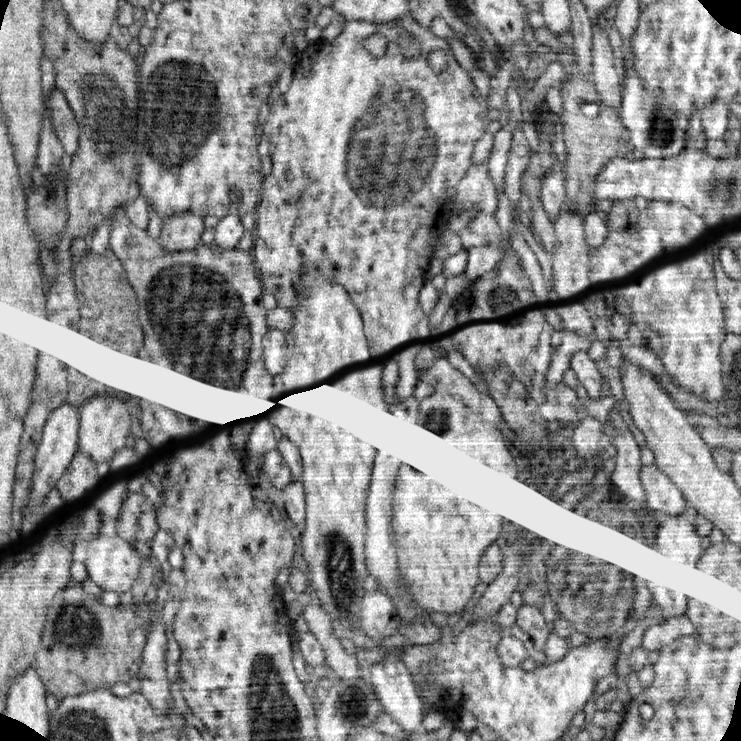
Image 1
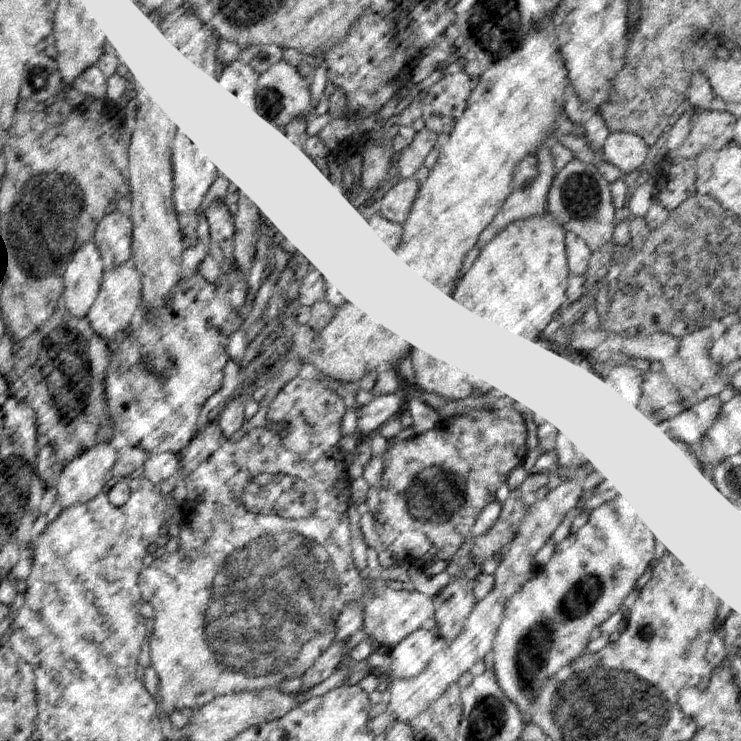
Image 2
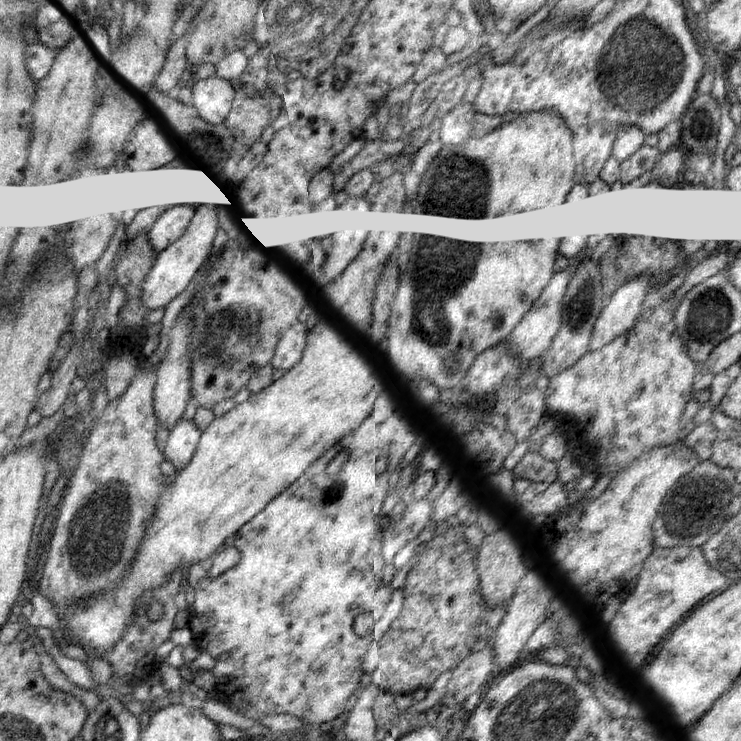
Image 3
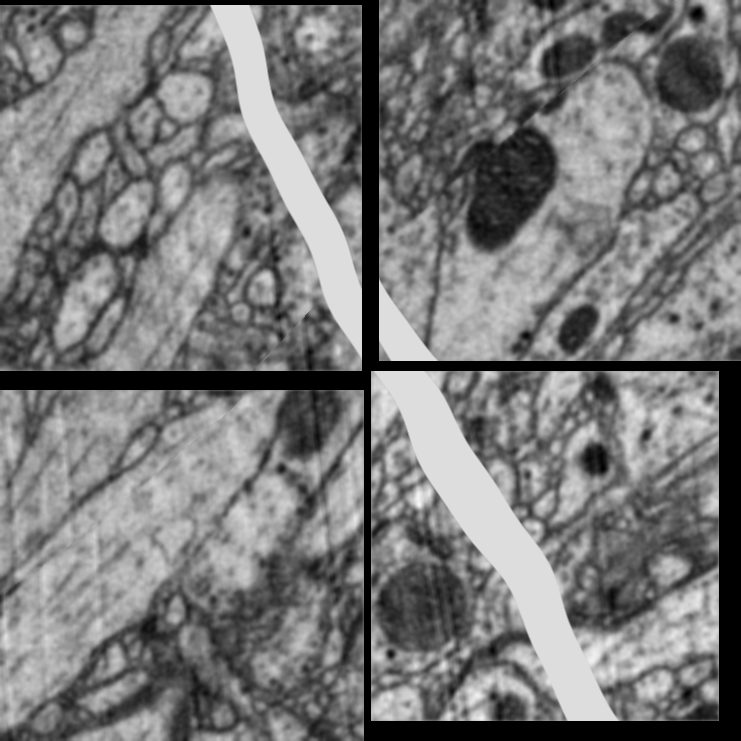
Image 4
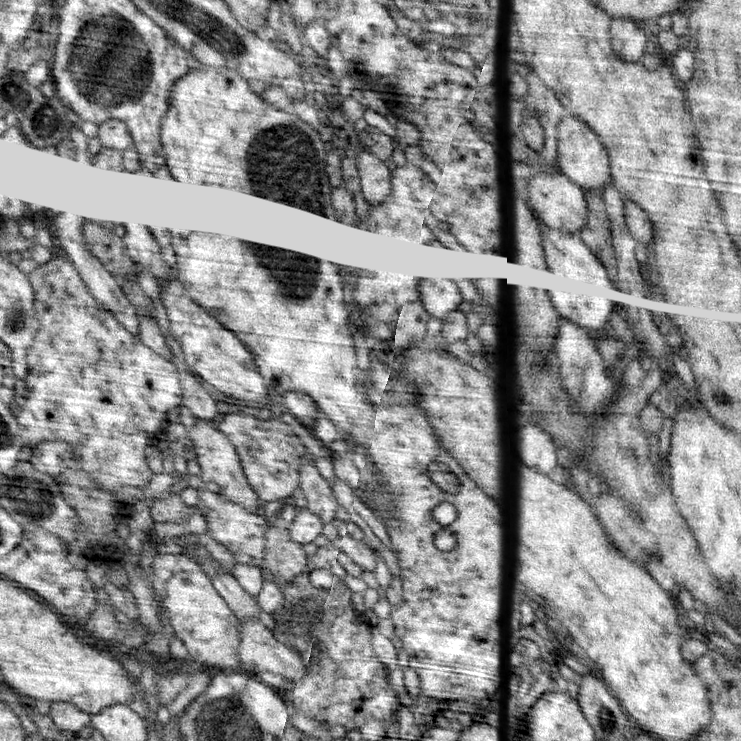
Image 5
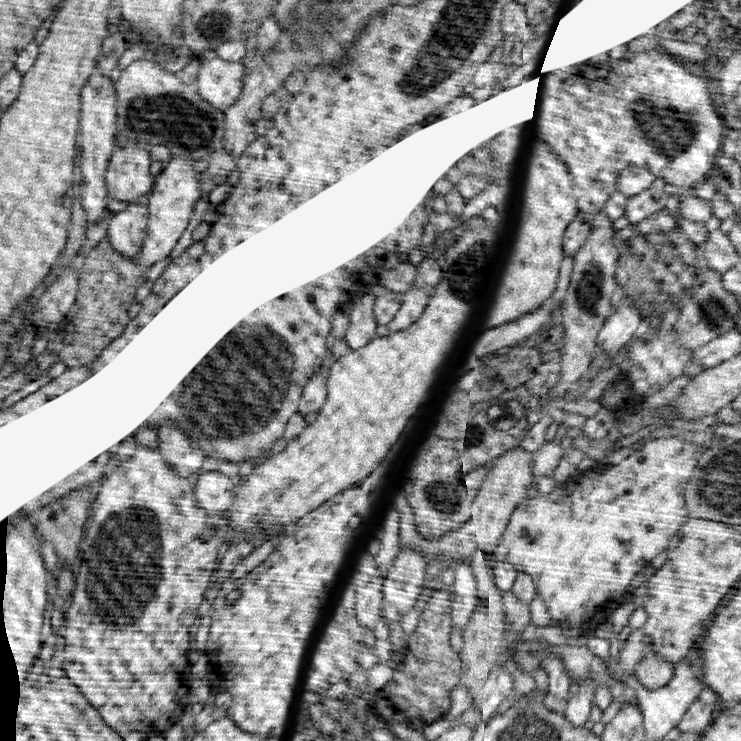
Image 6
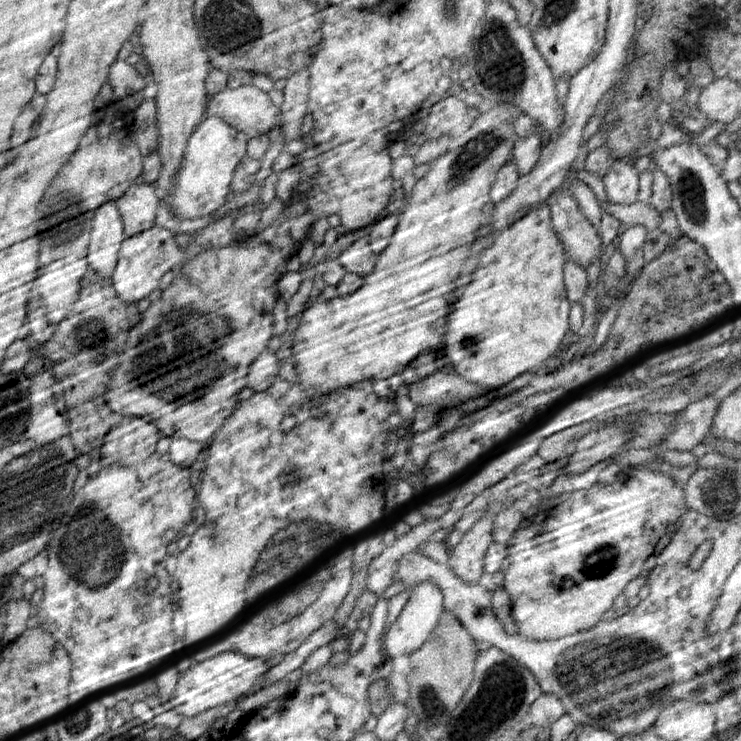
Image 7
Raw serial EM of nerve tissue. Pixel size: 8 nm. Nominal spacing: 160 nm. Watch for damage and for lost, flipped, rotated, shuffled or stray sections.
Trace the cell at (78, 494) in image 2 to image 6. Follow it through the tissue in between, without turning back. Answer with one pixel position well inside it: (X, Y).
(178, 450)

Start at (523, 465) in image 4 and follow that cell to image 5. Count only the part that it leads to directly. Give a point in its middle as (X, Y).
(239, 530)

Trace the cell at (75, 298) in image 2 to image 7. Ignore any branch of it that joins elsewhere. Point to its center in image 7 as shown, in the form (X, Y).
(108, 228)

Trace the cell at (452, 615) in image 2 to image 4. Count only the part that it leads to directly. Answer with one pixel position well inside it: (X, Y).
(567, 378)

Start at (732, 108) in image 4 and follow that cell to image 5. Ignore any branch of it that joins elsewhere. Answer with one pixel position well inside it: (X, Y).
(68, 226)

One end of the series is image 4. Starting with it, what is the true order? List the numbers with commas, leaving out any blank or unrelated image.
4, 5, 3, 6, 1, 7, 2

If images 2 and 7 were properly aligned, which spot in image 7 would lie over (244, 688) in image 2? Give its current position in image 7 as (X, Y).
(249, 648)

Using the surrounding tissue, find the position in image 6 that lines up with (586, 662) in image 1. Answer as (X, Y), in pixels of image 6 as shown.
(702, 201)

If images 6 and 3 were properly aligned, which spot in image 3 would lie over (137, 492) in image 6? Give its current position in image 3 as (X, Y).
(115, 464)

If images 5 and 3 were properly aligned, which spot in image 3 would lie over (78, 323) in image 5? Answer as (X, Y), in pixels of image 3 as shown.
(655, 325)

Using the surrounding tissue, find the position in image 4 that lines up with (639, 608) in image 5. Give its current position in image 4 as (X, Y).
(60, 581)

